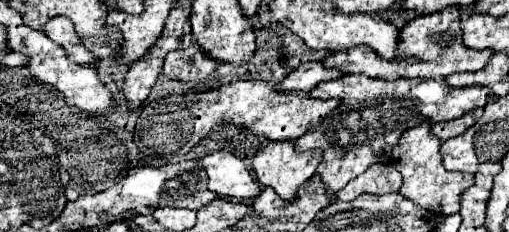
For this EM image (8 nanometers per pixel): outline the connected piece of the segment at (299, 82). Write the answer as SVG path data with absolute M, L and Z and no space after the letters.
M308 61L308 63L302 63L300 67L296 67L294 71L290 71L288 77L276 85L276 89L308 93L308 91L312 91L312 87L316 87L316 83L332 81L332 79L338 79L340 75L344 75L344 73L332 71L332 69L324 67L320 61Z

